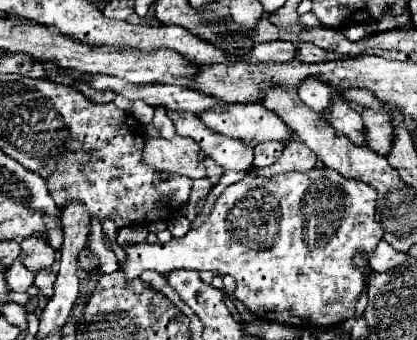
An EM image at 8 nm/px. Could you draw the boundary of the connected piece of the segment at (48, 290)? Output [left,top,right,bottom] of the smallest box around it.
[35,270,57,298]

